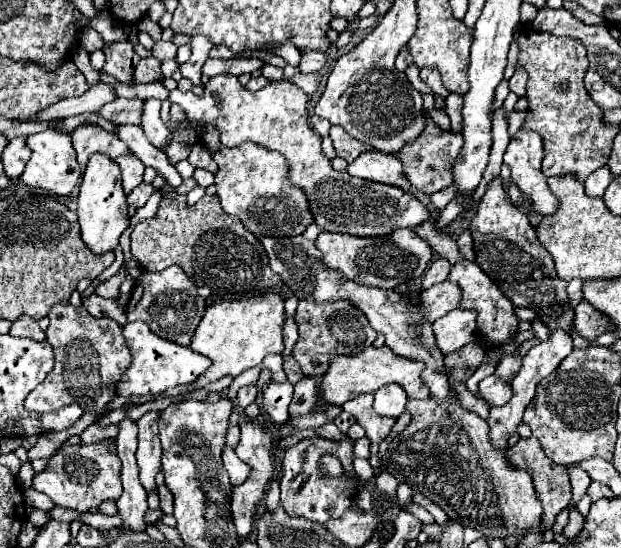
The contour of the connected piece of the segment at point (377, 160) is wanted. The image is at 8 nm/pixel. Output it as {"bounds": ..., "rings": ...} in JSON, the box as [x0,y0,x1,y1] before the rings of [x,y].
{"bounds":[347,151,439,213],"rings":[[[367,151],[361,153],[349,167],[347,173],[353,177],[361,177],[367,181],[379,181],[379,183],[387,183],[387,185],[397,185],[409,193],[413,193],[415,197],[421,199],[421,203],[425,207],[429,207],[431,213],[439,213],[439,209],[435,209],[433,205],[429,205],[429,197],[423,195],[421,191],[415,191],[409,183],[407,177],[403,175],[403,167],[399,163],[399,159],[395,159],[393,155],[387,153],[379,153],[379,151]]]}

